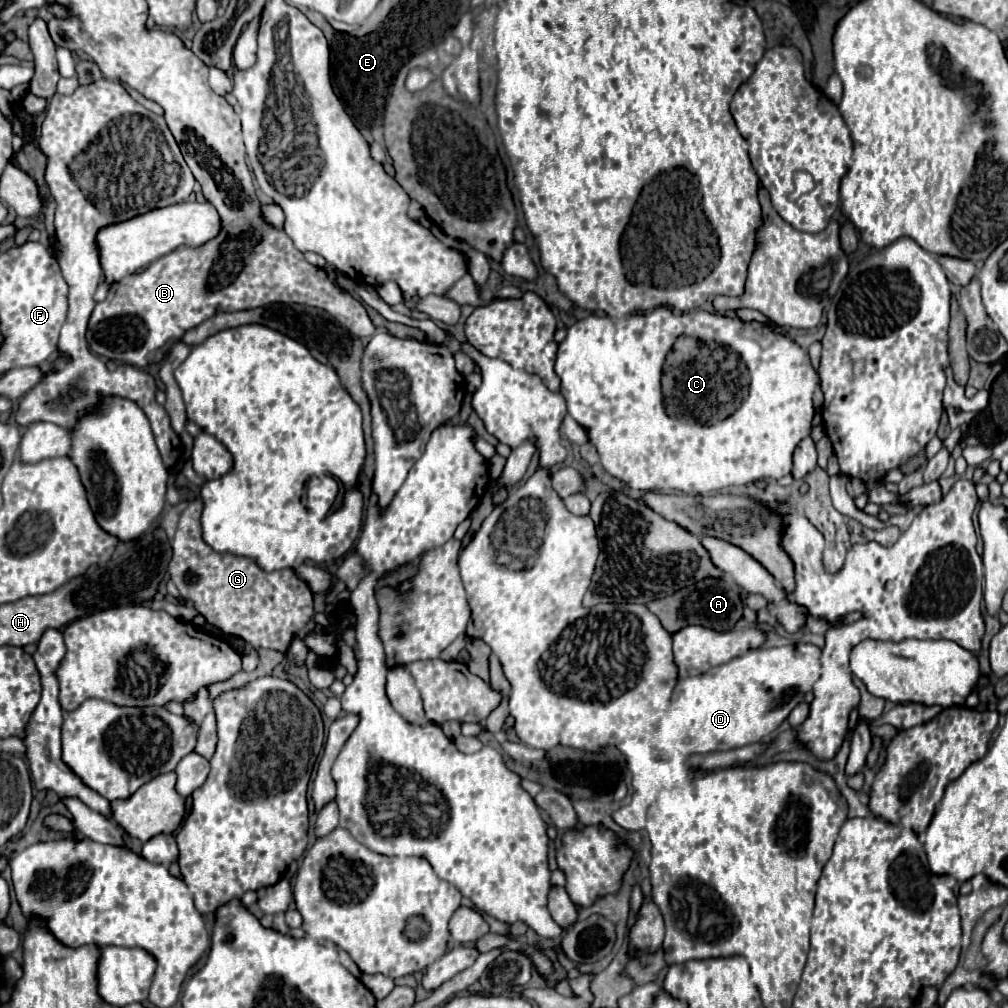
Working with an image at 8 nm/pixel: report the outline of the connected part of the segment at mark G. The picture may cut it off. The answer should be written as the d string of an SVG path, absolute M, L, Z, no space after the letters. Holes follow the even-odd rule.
M193 500L193 502L189 502L189 506L181 514L181 520L179 520L179 526L177 526L177 534L175 534L173 544L171 544L173 558L171 558L171 564L167 568L171 580L179 588L181 596L185 600L191 600L195 604L195 608L207 618L207 622L215 624L225 634L239 636L245 642L249 642L251 646L255 646L255 648L273 648L273 650L287 652L289 642L295 636L299 636L315 616L313 594L311 594L309 586L303 580L299 580L297 574L291 568L267 574L249 558L237 558L233 554L219 554L219 552L211 550L201 538L201 522L199 522L201 510L203 510L203 504L199 500ZM185 572L195 572L201 580L197 584L187 584L185 578L183 578Z

